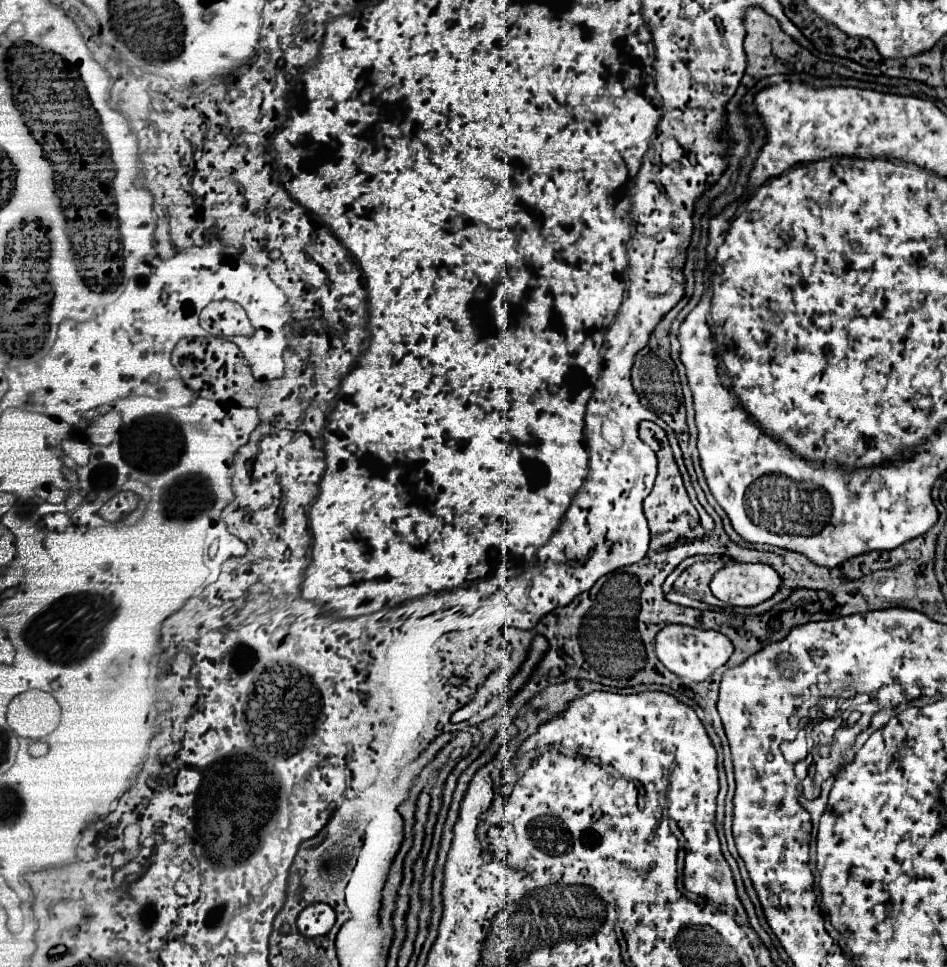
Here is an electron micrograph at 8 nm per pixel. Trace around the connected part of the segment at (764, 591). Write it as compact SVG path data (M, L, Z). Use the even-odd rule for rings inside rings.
M730 562L710 582L712 594L728 606L756 606L772 598L782 586L782 578L766 564Z

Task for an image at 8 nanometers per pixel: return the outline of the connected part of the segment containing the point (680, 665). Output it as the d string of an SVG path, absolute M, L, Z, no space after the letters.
M668 624L664 632L656 636L656 656L664 666L674 672L680 678L688 678L692 682L702 682L712 676L712 672L728 662L734 648L730 640L714 630L698 630L692 626L680 626L680 624Z

